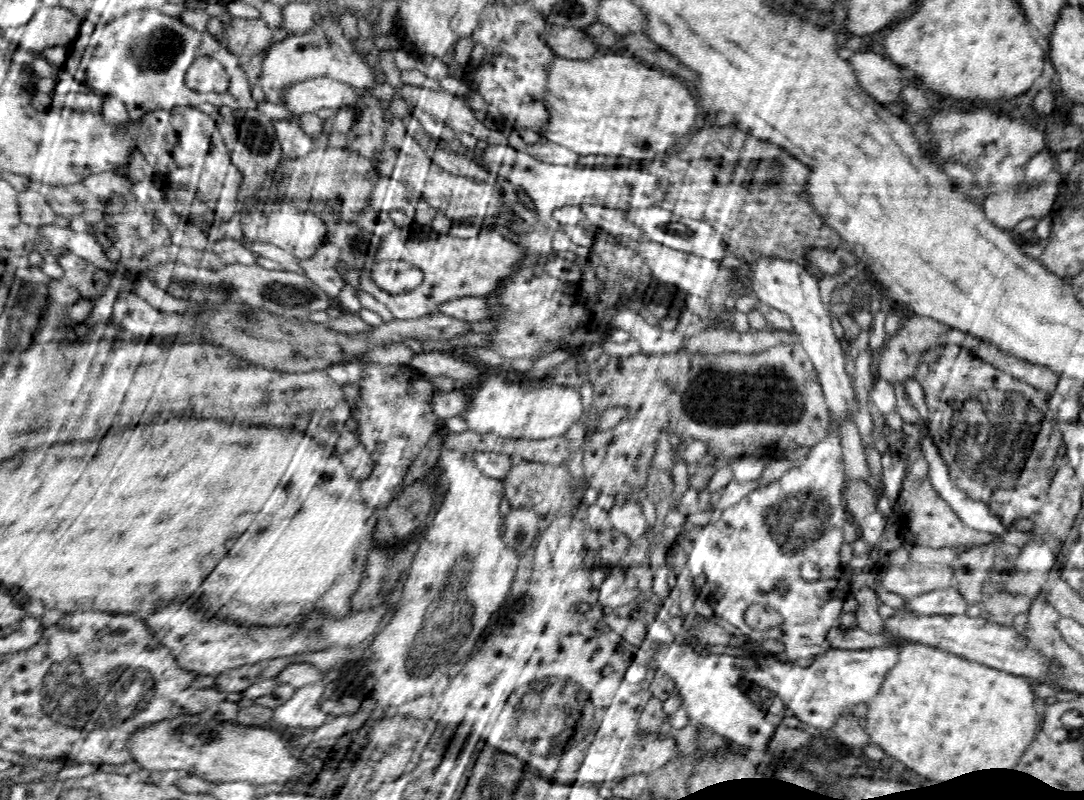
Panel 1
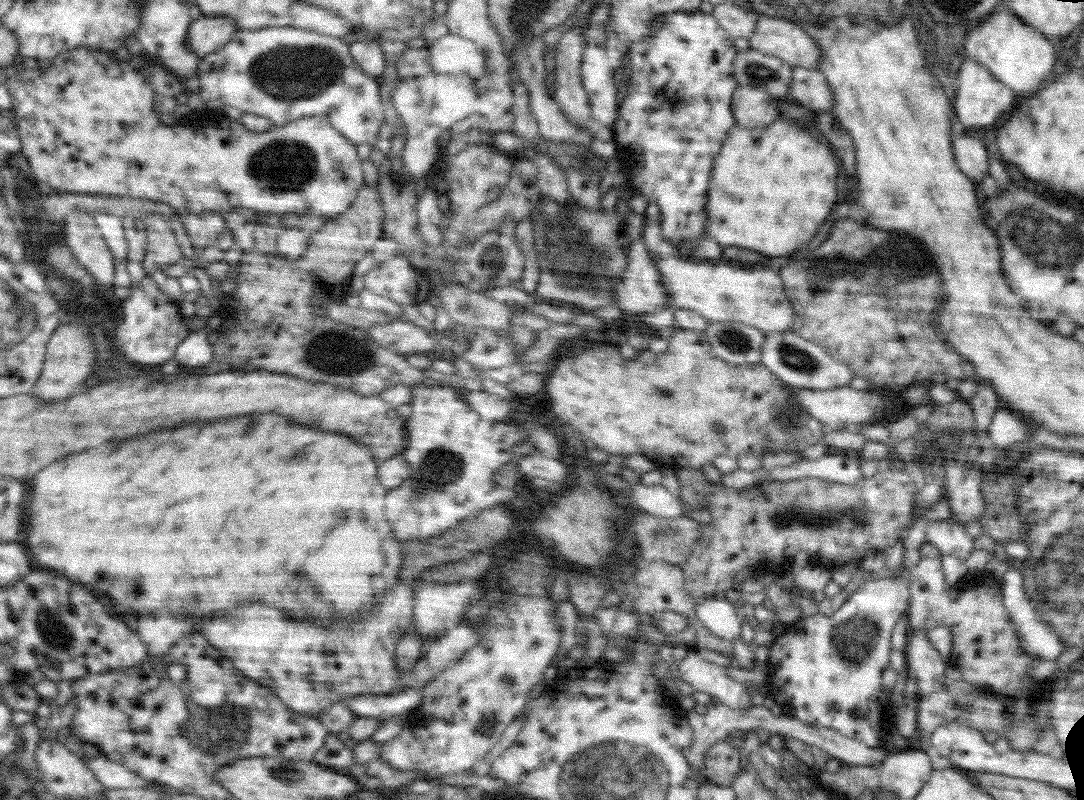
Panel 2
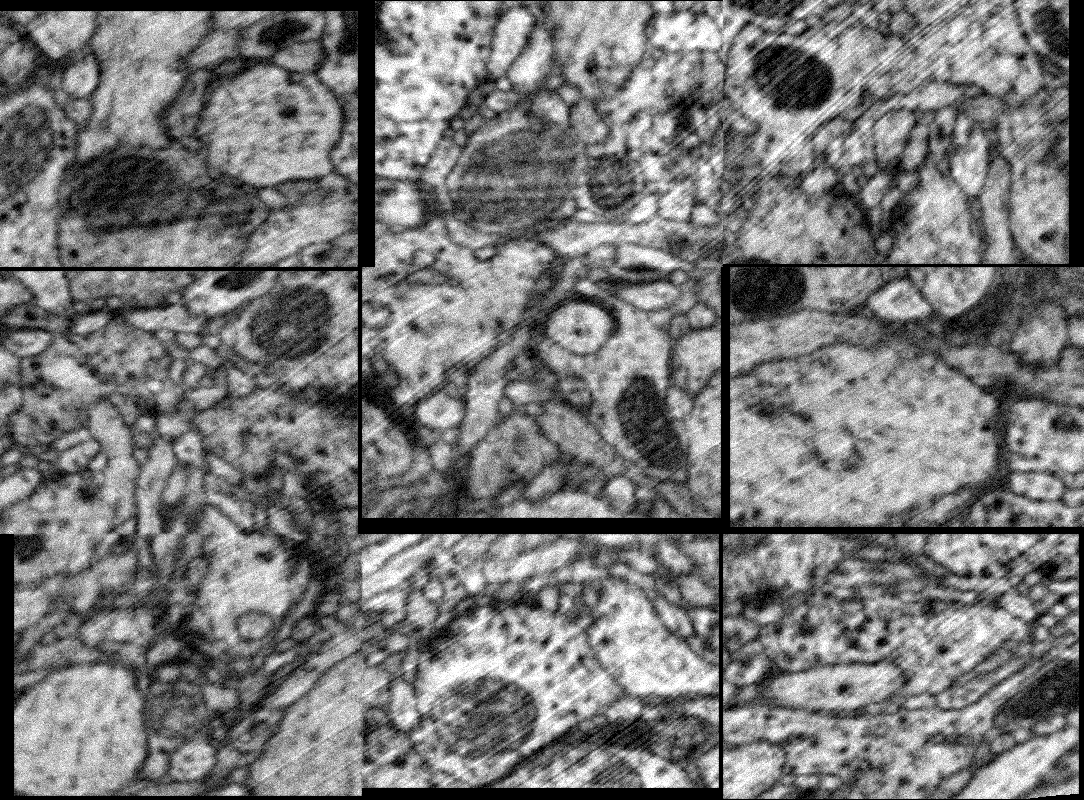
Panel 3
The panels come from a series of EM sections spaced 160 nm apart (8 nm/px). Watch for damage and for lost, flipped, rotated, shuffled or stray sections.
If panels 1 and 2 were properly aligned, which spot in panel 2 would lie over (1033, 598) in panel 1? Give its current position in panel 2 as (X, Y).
(1057, 753)

